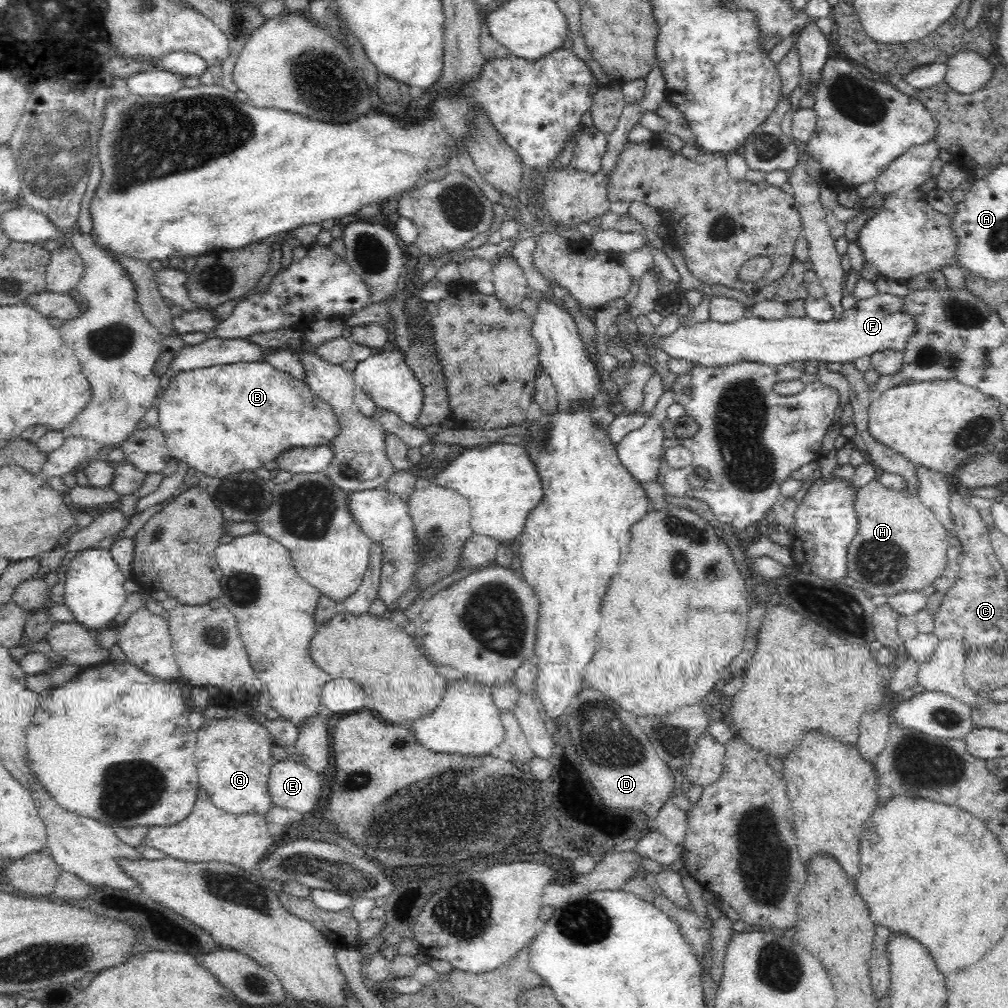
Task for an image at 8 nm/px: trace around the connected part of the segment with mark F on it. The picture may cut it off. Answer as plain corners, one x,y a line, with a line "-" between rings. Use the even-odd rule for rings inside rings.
876,293
874,296
855,300
854,306
845,310
839,318
832,318
828,322
812,320
808,315
802,318
786,317
782,320
764,320
746,316
731,323
719,323
709,319
704,323
696,323
677,328
668,338
656,342
658,350
664,350
672,358
688,360
694,365
708,368
725,367
742,361
769,364
770,366
789,365
792,362
818,360
819,362
852,363
856,359
869,357
875,352
893,350
904,354
910,340
916,336
918,328
916,321
903,309
904,299
890,293

